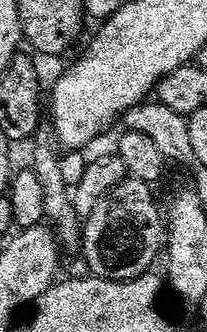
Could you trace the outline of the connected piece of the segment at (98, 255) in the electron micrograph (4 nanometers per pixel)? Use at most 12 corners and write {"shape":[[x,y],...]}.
{"shape":[[125,176],[82,221],[87,272],[149,272],[166,241],[153,186]]}

